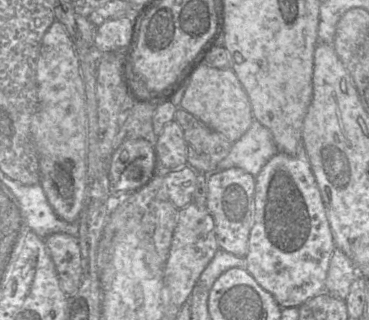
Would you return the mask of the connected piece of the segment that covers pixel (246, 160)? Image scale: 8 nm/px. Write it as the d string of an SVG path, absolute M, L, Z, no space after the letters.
M254 119L247 132L232 143L231 151L218 163L216 171L237 167L256 178L263 166L277 153L270 130Z

